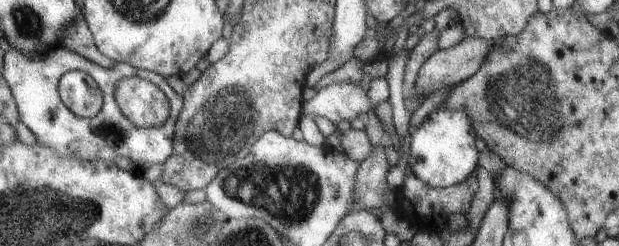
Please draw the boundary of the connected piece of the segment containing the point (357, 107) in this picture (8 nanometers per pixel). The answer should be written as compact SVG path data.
M352 82L332 83L332 85L322 88L312 99L303 102L302 116L315 117L319 115L326 117L337 126L342 119L348 119L350 122L357 117L364 117L370 109L372 109L371 99L368 97L368 92L362 90L360 84Z

